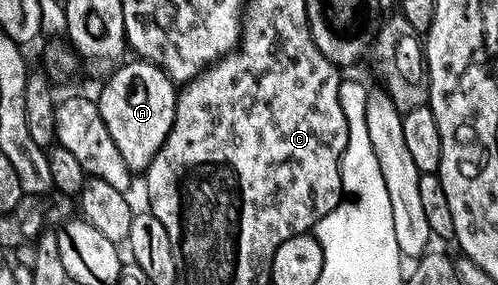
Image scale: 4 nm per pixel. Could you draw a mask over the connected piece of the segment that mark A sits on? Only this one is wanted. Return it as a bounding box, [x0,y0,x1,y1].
[96,60,177,172]

